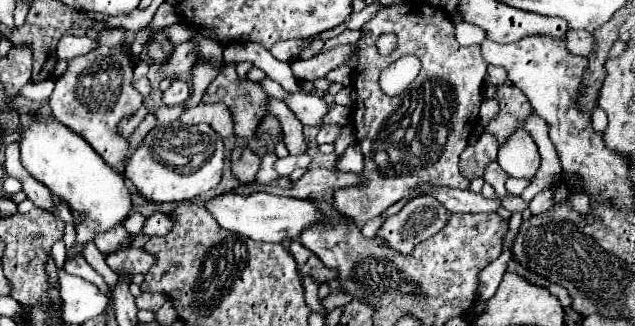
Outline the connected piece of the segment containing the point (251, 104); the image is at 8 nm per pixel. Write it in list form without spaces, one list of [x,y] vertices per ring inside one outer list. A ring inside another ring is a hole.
[[[226,63],[222,73],[212,81],[202,101],[206,103],[224,103],[234,113],[234,131],[244,141],[256,137],[256,131],[268,113],[270,95],[260,83],[238,81],[236,63]]]

